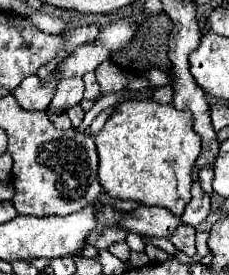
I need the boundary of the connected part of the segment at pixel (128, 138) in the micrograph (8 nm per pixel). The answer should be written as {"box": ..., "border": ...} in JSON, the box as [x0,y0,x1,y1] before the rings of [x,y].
{"box":[94,99,200,217],"border":[[[152,99],[144,101],[124,101],[110,115],[102,131],[94,137],[98,149],[98,181],[102,189],[122,201],[138,201],[142,205],[160,205],[172,215],[182,217],[184,207],[190,203],[192,169],[200,155],[200,137],[192,129],[192,115],[188,111],[178,111],[172,103],[160,105]]]}

